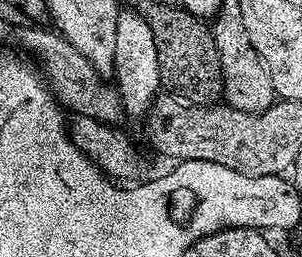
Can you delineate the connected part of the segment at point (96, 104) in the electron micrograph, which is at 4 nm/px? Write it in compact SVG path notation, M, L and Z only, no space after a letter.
M46 28L19 29L18 42L27 50L25 53L40 67L43 79L48 83L50 91L54 93L59 103L67 111L74 110L75 115L92 116L92 120L97 122L121 123L124 107L117 85L110 83L109 86L106 83L107 79L98 73L97 68L84 55L81 55L58 30L42 29Z

